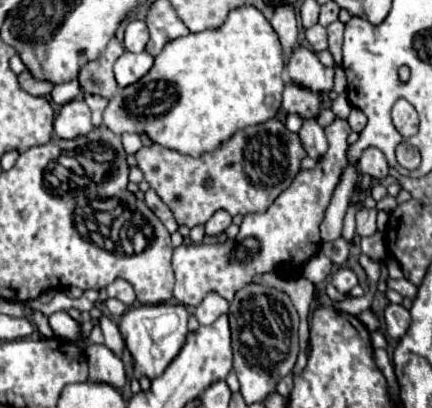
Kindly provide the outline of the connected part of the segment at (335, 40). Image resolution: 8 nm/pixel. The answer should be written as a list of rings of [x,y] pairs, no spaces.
[[[333,21],[327,27],[329,33],[329,51],[333,53],[333,59],[337,65],[341,65],[341,43],[343,43],[343,23],[341,21]]]

